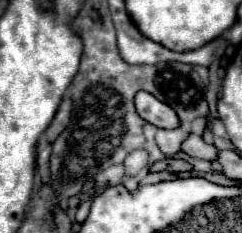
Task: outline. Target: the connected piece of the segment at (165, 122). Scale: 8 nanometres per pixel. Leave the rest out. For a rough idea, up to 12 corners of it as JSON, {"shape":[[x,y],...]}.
{"shape":[[147,91],[135,95],[141,119],[155,127],[175,129],[175,111]]}

